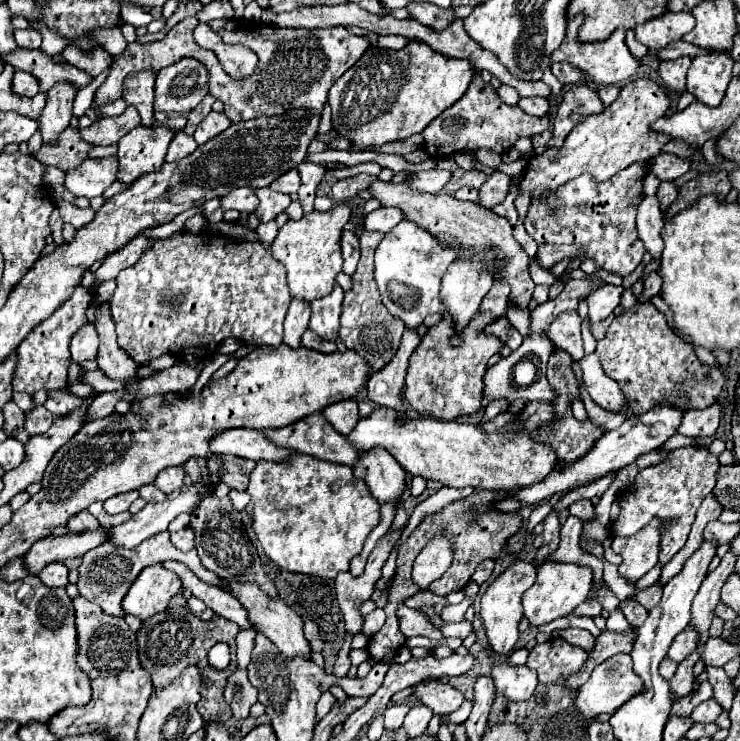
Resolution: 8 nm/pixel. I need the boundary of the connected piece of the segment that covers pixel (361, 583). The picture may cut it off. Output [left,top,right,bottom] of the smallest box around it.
[334,530,402,634]

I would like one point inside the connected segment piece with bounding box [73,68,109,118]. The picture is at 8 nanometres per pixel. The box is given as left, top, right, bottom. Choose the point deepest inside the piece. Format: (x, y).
(84, 98)

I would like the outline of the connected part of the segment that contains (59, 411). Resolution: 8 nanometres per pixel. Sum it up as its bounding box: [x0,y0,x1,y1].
[44,390,82,418]

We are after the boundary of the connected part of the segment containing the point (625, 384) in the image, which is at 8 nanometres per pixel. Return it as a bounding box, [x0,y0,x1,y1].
[596,302,724,416]

